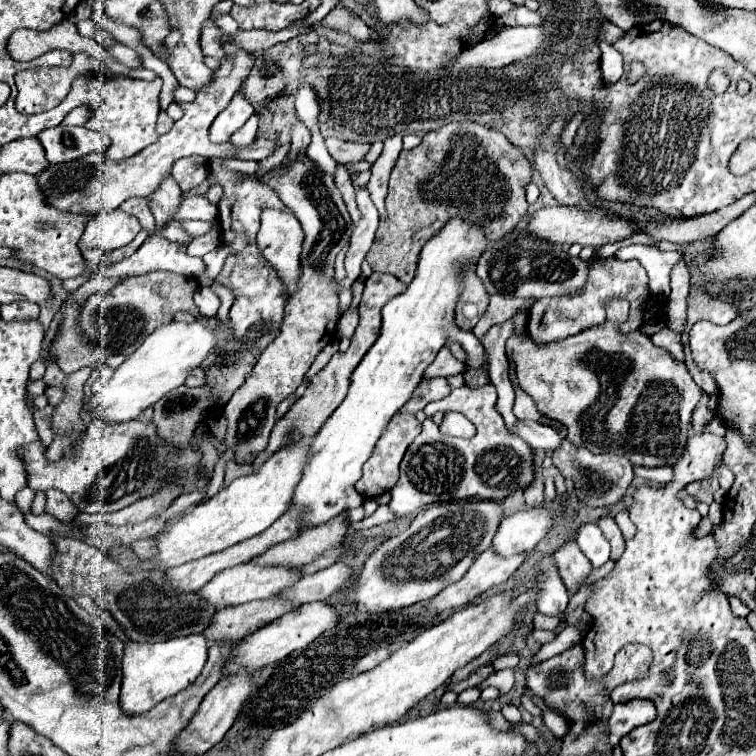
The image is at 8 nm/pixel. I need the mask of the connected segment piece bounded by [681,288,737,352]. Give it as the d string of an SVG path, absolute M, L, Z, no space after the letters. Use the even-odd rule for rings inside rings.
M691 288L687 316L689 316L687 326L685 326L685 332L681 334L685 352L689 352L689 330L697 320L709 320L713 324L729 324L737 316L737 310L729 296L721 300L721 296L709 296L707 292Z

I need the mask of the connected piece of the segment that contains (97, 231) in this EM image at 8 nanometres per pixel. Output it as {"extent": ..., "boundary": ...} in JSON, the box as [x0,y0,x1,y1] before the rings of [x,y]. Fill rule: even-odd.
{"extent":[79,210,141,252],"boundary":[[[101,210],[89,220],[79,240],[79,250],[101,250],[111,252],[127,246],[141,230],[137,218],[117,210]]]}

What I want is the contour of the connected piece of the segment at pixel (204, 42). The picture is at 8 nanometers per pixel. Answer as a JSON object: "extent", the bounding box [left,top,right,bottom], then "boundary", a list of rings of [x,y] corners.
{"extent":[201,20,225,60],"boundary":[[[211,20],[203,22],[203,30],[201,30],[201,50],[205,56],[213,56],[217,60],[221,60],[225,56],[223,44],[221,44],[221,30],[213,26]]]}

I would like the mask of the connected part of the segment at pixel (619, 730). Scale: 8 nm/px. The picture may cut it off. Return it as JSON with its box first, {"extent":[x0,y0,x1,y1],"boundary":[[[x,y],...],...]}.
{"extent":[609,700,657,736],"boundary":[[[631,700],[625,704],[615,704],[609,718],[609,736],[625,736],[637,726],[655,720],[657,710],[649,700]]]}

